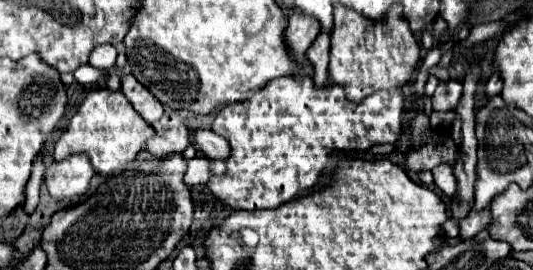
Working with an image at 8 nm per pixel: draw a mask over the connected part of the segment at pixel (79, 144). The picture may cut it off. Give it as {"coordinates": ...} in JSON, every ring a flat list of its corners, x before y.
{"coordinates":[[95,89,83,99,79,111,73,115,69,127,55,143,53,159,63,161,73,153,85,153,95,169,95,173,103,177,113,177,125,171,137,157,137,153,145,147,147,139,153,137,153,127,139,117,133,105,121,91]]}

